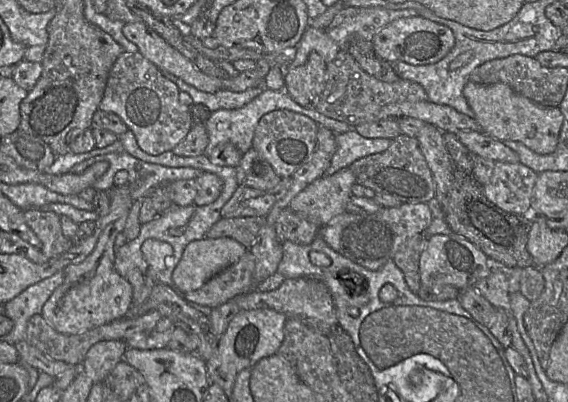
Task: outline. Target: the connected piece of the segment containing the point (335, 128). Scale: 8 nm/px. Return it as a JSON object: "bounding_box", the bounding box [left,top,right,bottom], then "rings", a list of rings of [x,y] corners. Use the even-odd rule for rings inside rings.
{"bounding_box":[204,89,355,157],"rings":[[[263,89],[263,91],[257,97],[241,108],[219,109],[211,113],[208,120],[204,123],[209,139],[204,155],[209,157],[211,151],[216,146],[223,143],[232,143],[242,154],[244,154],[252,147],[252,140],[259,120],[265,114],[274,110],[290,110],[303,114],[314,120],[319,126],[326,127],[335,134],[345,133],[355,128],[354,126],[351,126],[347,123],[326,117],[314,108],[302,107],[296,103],[285,91]]]}

